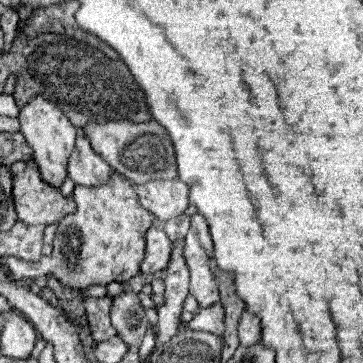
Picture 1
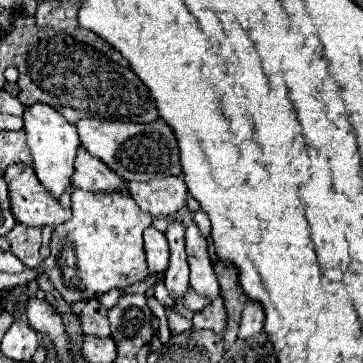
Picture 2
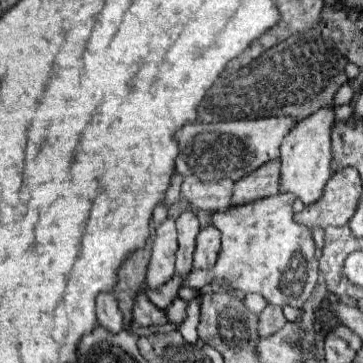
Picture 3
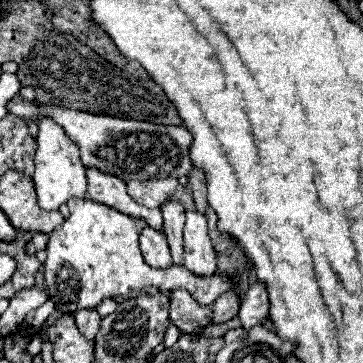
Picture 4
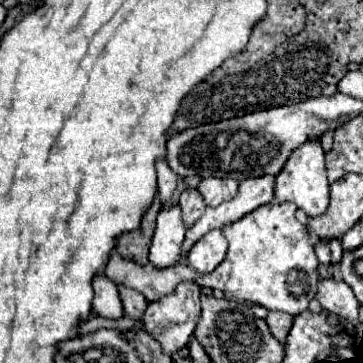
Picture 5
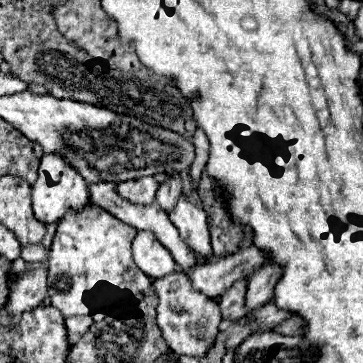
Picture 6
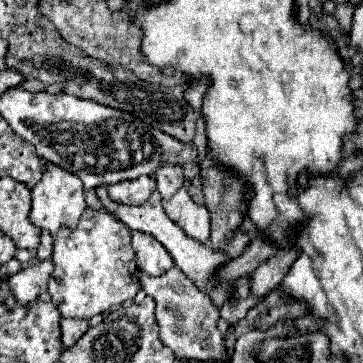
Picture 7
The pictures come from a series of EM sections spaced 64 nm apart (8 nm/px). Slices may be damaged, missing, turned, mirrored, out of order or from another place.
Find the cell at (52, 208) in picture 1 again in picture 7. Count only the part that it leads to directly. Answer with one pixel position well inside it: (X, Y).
(9, 202)

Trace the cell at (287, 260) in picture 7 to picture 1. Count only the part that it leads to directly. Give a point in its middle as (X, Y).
(250, 328)

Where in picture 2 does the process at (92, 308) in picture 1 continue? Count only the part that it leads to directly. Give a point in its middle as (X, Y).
(95, 322)

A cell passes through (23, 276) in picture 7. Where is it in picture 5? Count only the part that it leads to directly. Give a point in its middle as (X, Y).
(334, 297)

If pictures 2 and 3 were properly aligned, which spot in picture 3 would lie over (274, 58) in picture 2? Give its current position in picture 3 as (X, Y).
(88, 58)

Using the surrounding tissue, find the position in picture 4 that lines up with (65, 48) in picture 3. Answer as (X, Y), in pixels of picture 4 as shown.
(297, 48)

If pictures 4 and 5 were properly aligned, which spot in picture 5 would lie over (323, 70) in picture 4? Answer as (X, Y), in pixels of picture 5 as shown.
(39, 70)

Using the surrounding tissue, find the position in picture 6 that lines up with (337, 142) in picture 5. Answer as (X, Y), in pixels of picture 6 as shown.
(25, 142)

